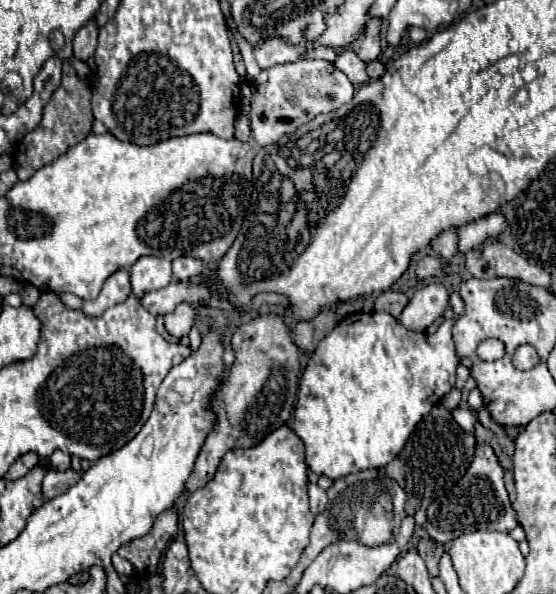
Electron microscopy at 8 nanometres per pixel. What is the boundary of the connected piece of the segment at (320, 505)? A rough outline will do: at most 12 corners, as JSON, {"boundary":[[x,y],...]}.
{"boundary":[[310,483],[310,511],[314,515],[326,509],[326,491]]}

